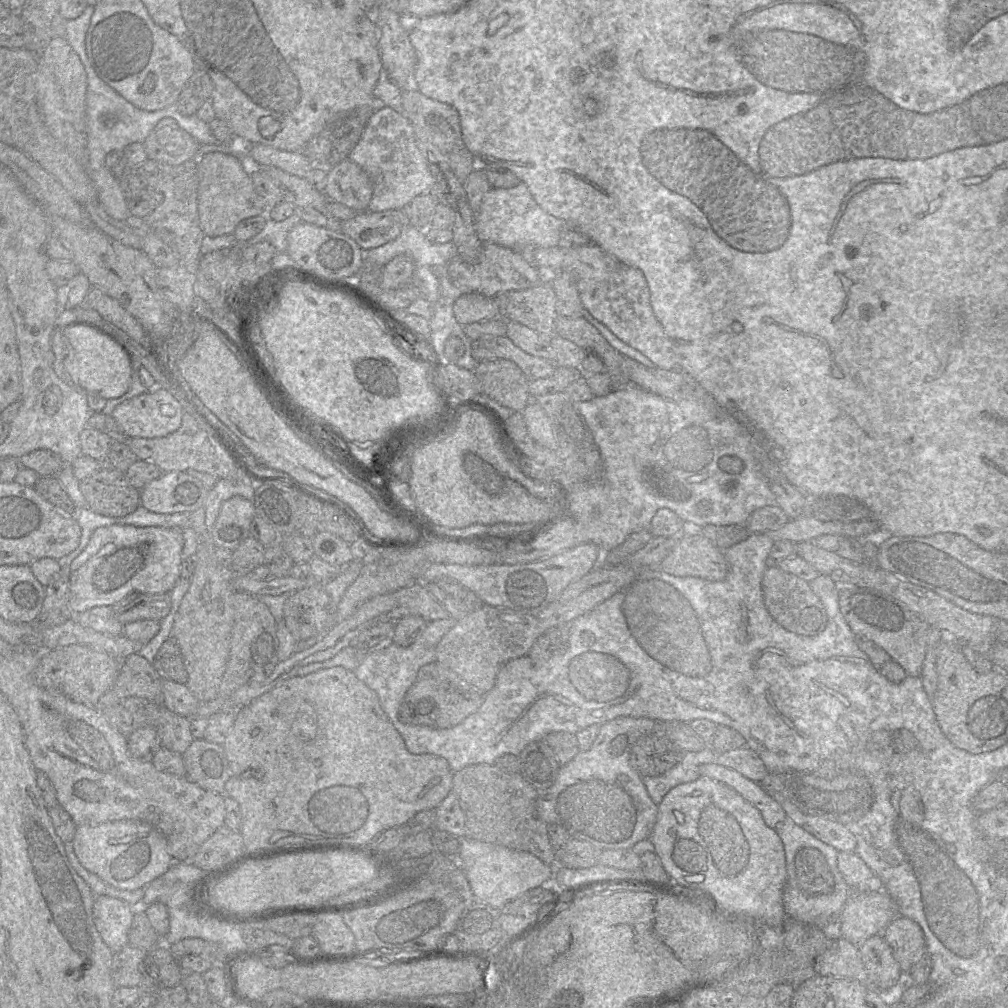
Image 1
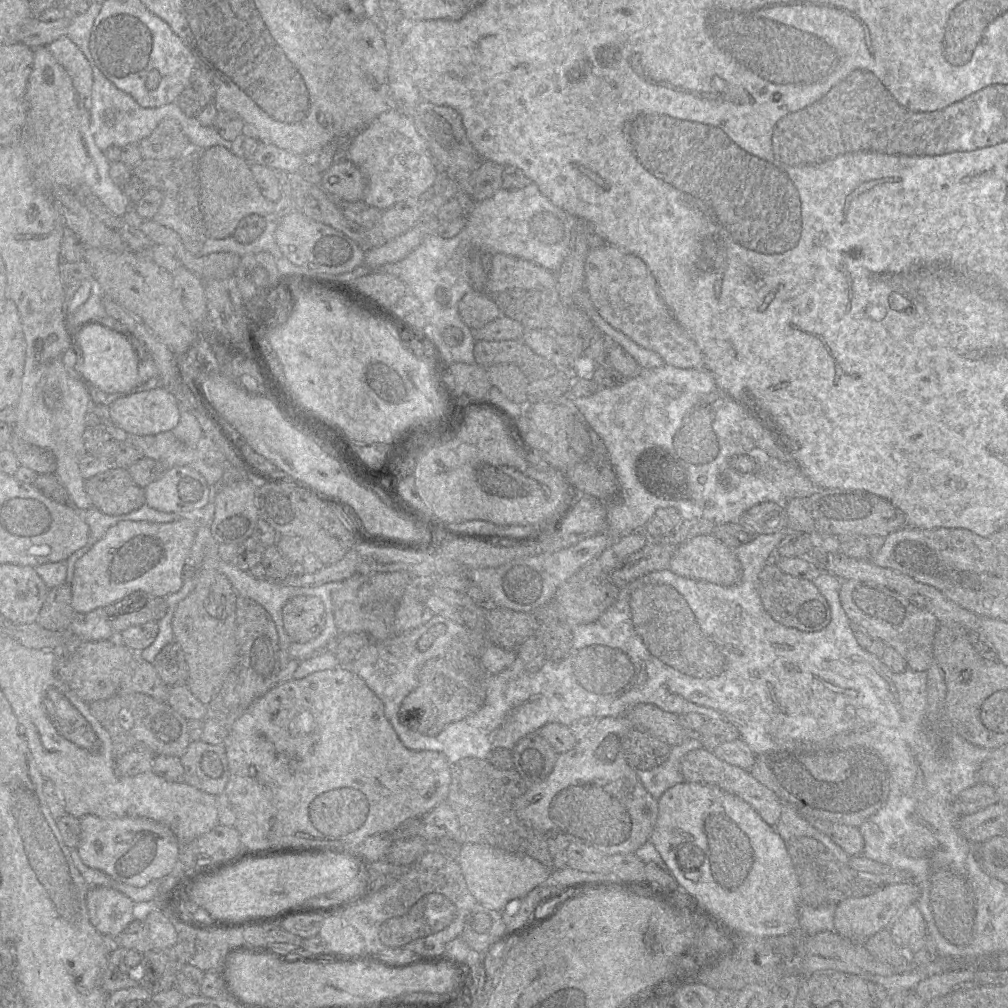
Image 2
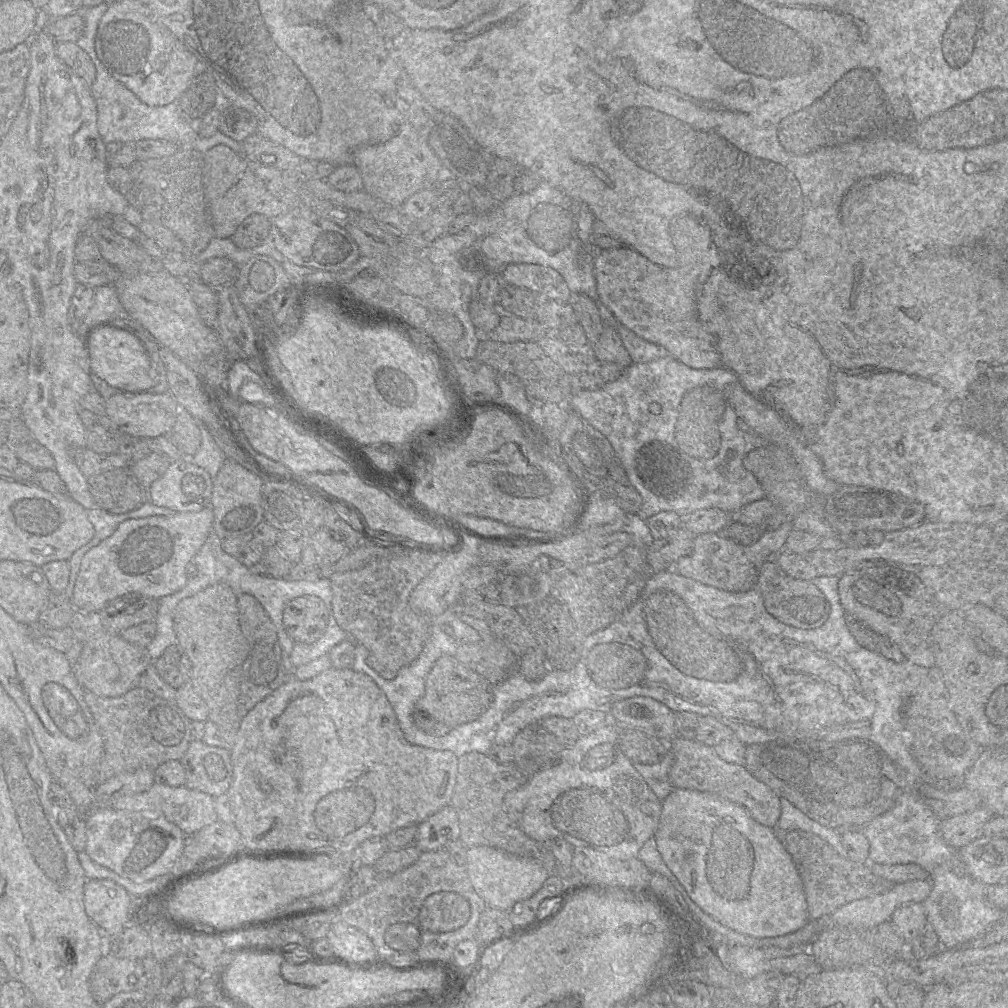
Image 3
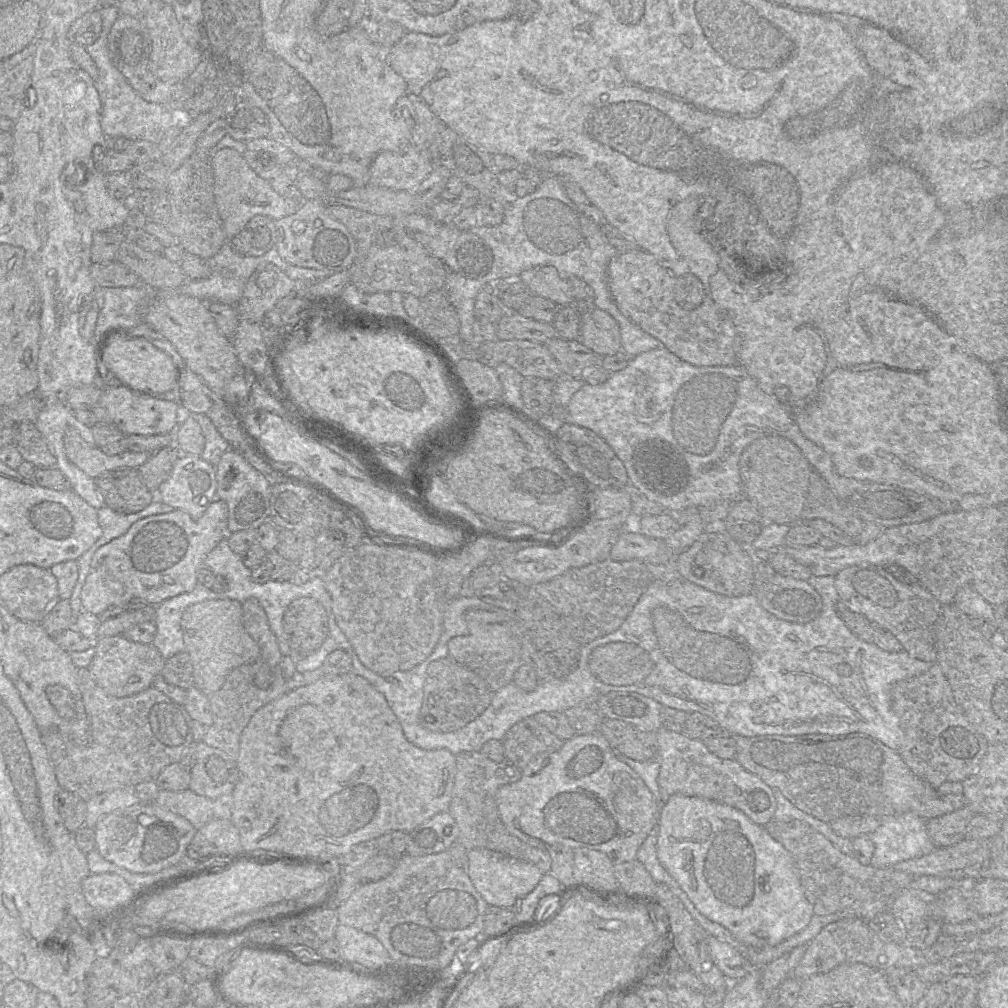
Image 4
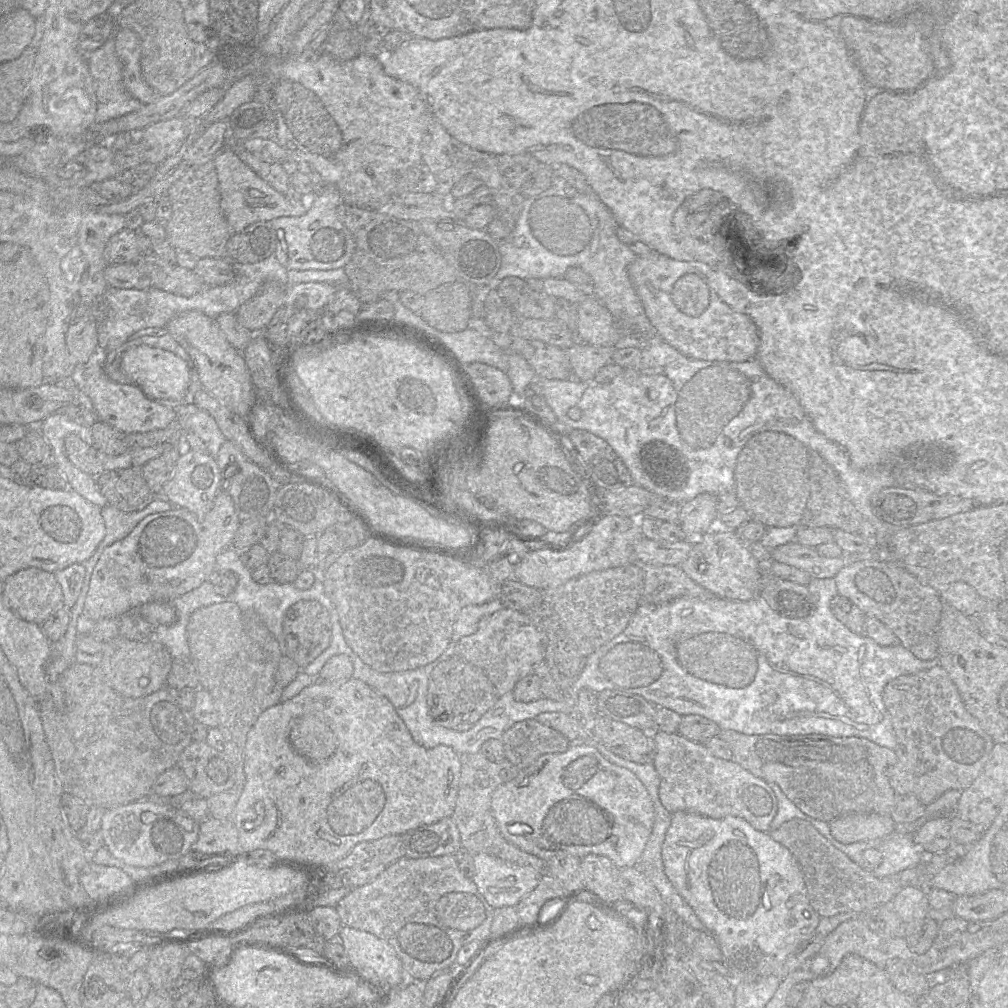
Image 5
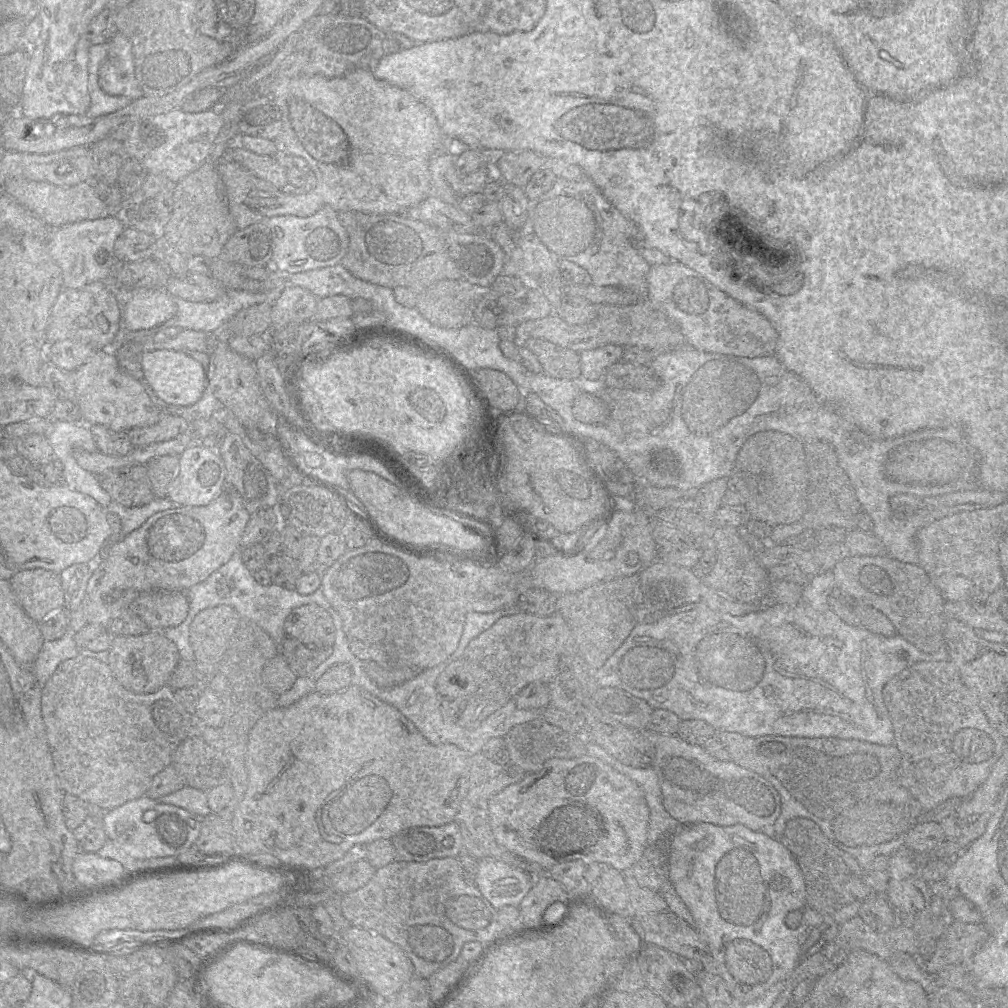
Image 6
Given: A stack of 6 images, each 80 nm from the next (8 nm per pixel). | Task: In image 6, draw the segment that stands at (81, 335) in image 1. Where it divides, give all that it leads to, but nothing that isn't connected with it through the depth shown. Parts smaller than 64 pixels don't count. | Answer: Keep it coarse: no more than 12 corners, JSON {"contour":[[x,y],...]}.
{"contour":[[183,351],[142,355],[144,379],[169,405],[205,390],[202,364]]}

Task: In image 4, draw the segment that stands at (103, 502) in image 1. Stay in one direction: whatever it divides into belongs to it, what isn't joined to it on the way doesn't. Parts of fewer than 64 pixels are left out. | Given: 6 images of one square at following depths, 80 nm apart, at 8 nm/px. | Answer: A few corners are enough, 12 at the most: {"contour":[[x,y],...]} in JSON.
{"contour":[[138,468],[95,478],[105,506],[139,512],[156,499]]}

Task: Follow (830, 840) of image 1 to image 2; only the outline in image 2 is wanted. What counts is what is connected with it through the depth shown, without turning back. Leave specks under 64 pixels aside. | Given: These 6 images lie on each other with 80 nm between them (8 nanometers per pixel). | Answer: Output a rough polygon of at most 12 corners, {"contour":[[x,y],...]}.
{"contour":[[804,817],[848,856],[860,855],[857,827]]}

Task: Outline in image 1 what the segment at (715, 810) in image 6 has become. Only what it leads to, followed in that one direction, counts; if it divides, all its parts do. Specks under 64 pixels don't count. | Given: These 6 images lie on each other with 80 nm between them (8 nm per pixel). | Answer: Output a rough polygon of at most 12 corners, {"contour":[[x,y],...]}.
{"contour":[[717,763],[698,768],[698,775],[735,790],[774,828],[785,812],[761,786]]}

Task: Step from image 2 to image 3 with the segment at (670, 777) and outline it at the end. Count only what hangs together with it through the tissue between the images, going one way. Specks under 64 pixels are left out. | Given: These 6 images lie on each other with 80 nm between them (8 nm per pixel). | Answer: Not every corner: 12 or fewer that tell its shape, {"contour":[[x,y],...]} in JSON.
{"contour":[[669,749],[655,764],[632,763],[661,801],[674,789]]}

